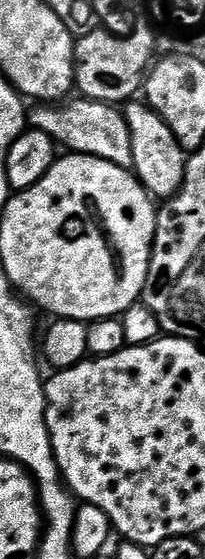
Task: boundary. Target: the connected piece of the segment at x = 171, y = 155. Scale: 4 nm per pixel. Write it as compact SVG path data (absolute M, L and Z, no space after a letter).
M143 100L127 102L122 112L130 131L131 172L135 173L144 190L153 198L175 197L184 182L189 154L178 143L178 139L174 139L174 131L166 127L166 119L162 119L162 115L158 115L158 111L154 111Z

